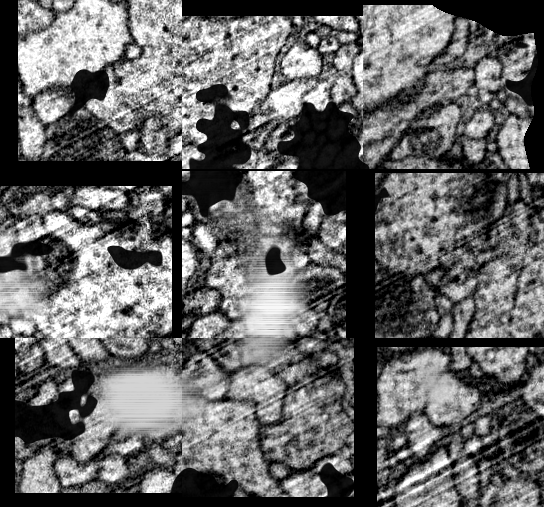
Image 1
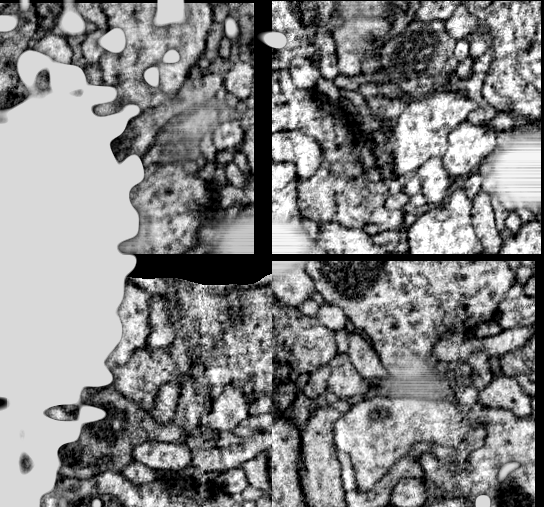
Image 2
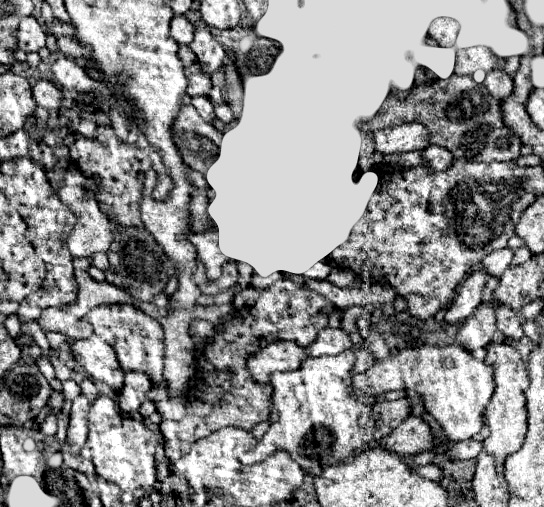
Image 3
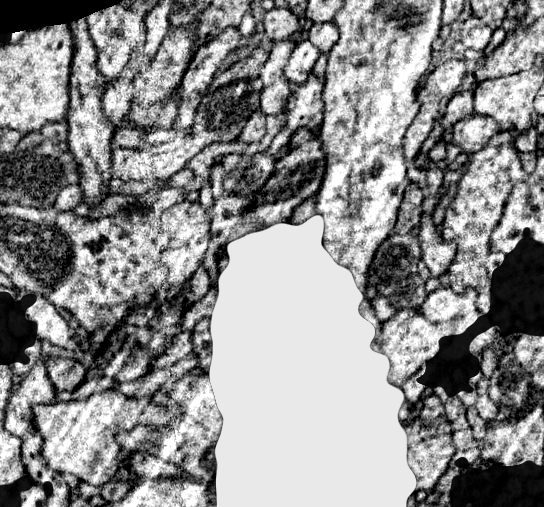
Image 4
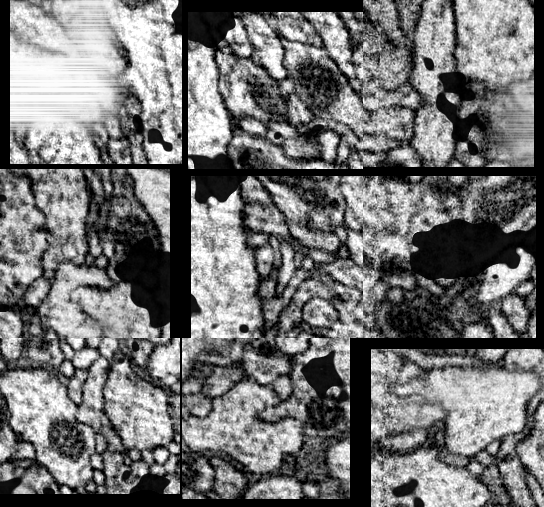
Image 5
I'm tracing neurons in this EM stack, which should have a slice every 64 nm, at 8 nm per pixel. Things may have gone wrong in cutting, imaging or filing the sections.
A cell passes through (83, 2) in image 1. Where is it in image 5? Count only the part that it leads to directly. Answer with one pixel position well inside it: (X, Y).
(499, 39)

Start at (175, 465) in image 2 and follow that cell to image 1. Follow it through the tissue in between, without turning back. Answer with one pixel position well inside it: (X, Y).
(94, 198)

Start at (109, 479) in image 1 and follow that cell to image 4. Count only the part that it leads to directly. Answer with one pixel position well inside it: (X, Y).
(146, 467)

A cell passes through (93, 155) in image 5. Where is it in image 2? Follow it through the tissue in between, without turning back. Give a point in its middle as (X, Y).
(516, 12)

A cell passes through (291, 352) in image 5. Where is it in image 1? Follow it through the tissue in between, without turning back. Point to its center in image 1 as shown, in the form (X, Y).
(253, 383)

